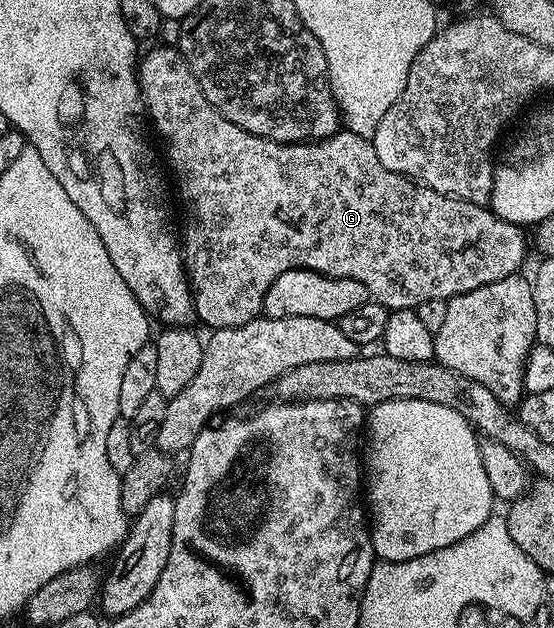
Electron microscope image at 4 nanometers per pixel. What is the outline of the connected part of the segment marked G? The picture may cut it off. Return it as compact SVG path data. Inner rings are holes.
M156 44L156 47L149 52L148 55L141 57L138 62L138 77L140 79L140 101L143 109L148 110L148 114L152 117L152 122L156 125L156 130L160 133L160 138L164 141L164 146L168 149L168 154L172 157L172 170L176 173L176 190L180 193L180 202L184 205L184 238L182 234L182 257L184 260L184 269L188 276L188 285L192 287L192 308L197 319L208 325L208 328L221 330L222 328L230 328L231 326L241 326L250 320L261 317L264 309L264 297L270 288L270 284L274 284L274 280L278 280L278 276L282 276L282 272L290 272L291 270L313 270L319 274L326 276L334 276L335 278L349 278L350 280L358 280L358 284L362 284L368 289L371 301L382 304L389 312L394 310L415 310L418 304L422 304L425 300L442 300L443 298L453 298L459 294L470 292L474 288L482 288L486 284L494 284L494 280L502 280L503 278L513 277L517 273L516 270L524 262L524 257L528 254L528 246L530 250L530 242L524 239L525 231L514 225L512 222L502 220L496 214L492 213L488 206L479 206L473 202L467 202L461 198L451 198L442 192L434 192L430 188L421 186L420 183L412 181L411 178L390 172L390 168L386 168L386 164L382 164L382 160L378 160L378 152L374 152L371 141L369 139L352 133L351 130L344 128L339 132L331 134L328 138L321 138L318 142L275 142L269 138L260 138L257 134L251 134L242 129L238 124L234 124L230 120L226 120L226 116L213 108L210 100L206 100L206 96L202 92L199 80L194 76L194 72L190 72L188 62L184 59L184 55L180 53L175 45Z

